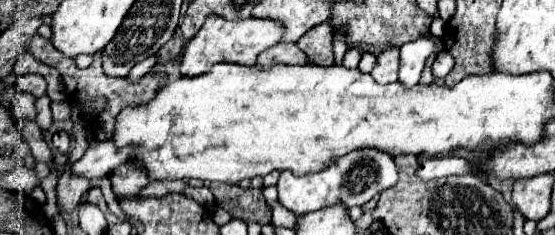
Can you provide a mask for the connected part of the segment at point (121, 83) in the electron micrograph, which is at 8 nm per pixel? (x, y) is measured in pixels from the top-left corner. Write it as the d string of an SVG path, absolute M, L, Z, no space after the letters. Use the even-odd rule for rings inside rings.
M34 34L34 38L26 44L26 52L32 54L34 58L38 58L42 64L54 66L60 72L60 76L64 80L64 86L66 86L66 94L74 102L84 102L88 98L106 98L108 100L108 108L102 114L98 114L96 126L102 126L108 134L112 134L116 114L122 108L126 108L130 104L138 106L138 104L150 102L154 98L154 94L160 90L160 86L166 82L166 74L146 74L138 84L130 84L126 78L110 78L110 76L106 76L102 72L102 52L94 54L94 62L92 62L90 68L80 70L72 58L66 58L64 54L58 54L58 50L54 50L54 46L48 42L48 38L42 38L40 34Z

